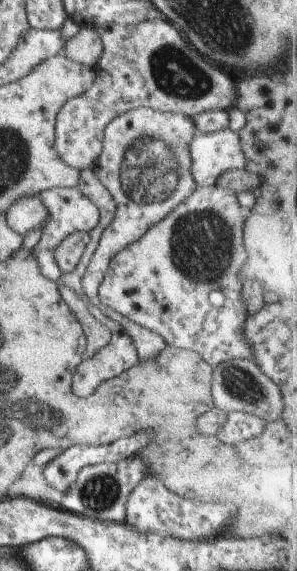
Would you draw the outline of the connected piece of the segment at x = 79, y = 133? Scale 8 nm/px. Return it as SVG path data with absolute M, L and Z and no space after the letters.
M146 18L136 25L104 24L96 31L102 49L94 65L95 77L90 87L84 93L70 98L55 117L53 148L66 165L78 171L93 165L102 147L105 125L126 110L140 107L192 118L208 110L226 111L233 106L233 77L190 47L182 33L170 22L160 18Z

